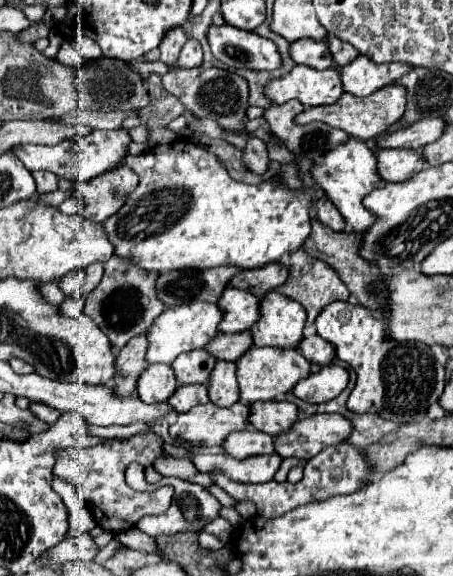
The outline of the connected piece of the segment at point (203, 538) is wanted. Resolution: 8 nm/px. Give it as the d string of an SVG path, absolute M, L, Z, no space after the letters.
M201 531L201 535L199 535L199 545L205 547L205 549L213 549L213 551L225 547L219 537L215 537L215 535L211 535L211 533L205 533L205 531Z

